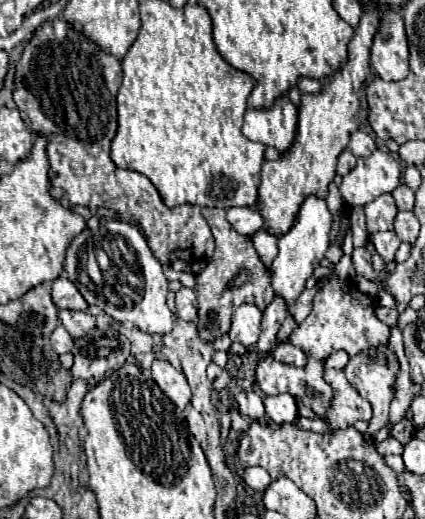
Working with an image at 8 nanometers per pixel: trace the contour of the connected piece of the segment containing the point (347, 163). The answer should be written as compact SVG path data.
M344 150L340 154L340 158L338 158L338 174L340 176L346 176L354 166L356 166L356 158L348 150Z

